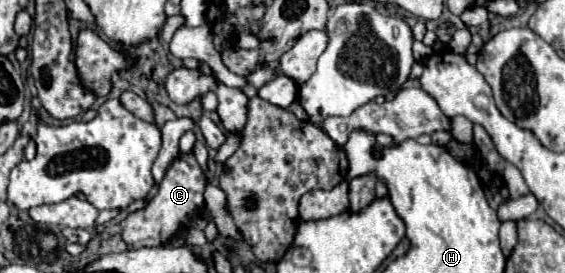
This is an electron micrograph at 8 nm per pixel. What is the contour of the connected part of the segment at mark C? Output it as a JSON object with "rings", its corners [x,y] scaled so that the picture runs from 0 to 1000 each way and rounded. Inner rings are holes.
{"rings":[[[342,557],[335,564],[317,564],[303,608],[296,615],[292,652],[281,674],[281,703],[260,740],[253,769],[242,769],[228,784],[218,813],[218,879],[235,901],[235,908],[253,908],[253,901],[285,901],[296,879],[306,872],[306,857],[320,835],[327,835],[338,806],[338,791],[359,762],[359,696],[363,696],[363,652],[359,623],[349,601]]]}

